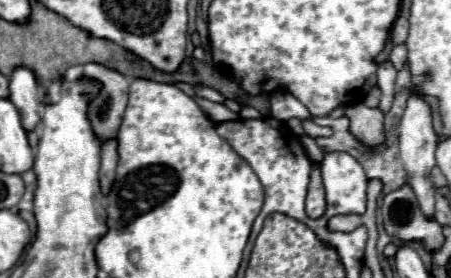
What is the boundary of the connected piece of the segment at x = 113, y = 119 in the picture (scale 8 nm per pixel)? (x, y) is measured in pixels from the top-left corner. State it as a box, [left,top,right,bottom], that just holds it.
[83,62,131,140]

